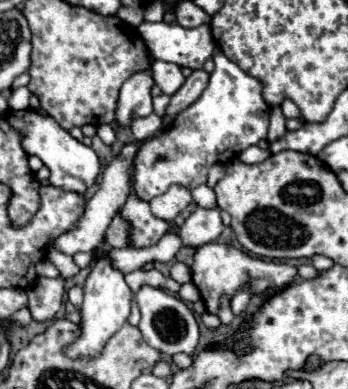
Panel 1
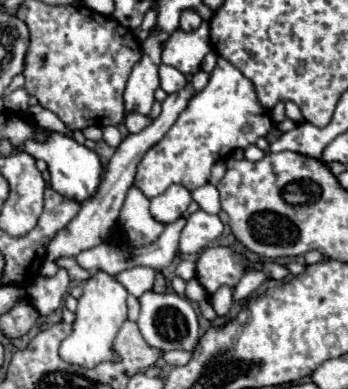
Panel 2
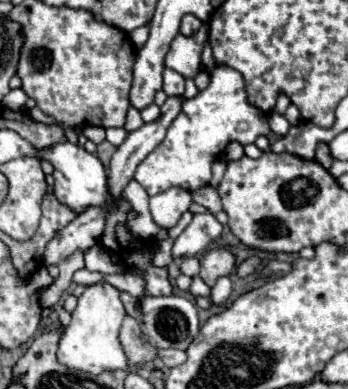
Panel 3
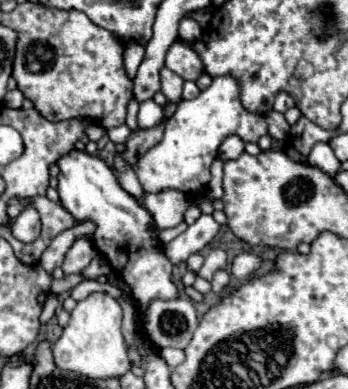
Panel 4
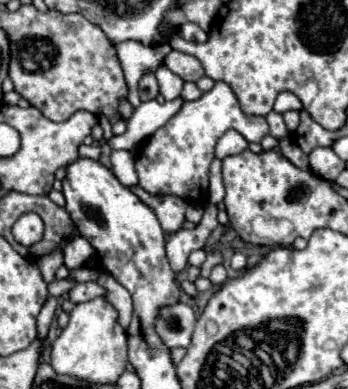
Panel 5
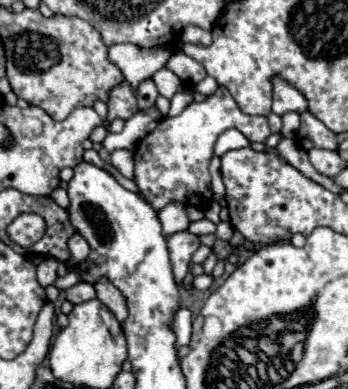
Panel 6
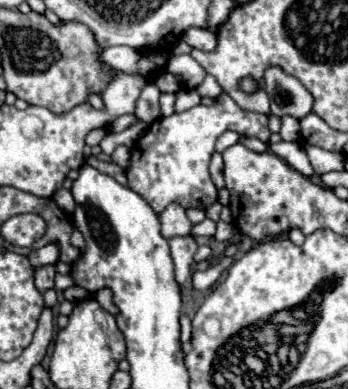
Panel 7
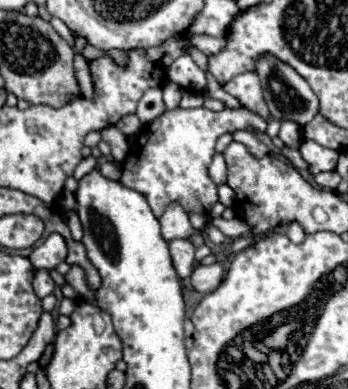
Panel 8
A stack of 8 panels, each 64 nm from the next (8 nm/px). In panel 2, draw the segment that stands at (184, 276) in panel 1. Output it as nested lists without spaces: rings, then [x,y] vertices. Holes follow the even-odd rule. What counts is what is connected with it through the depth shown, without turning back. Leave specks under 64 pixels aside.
[[[182,260],[176,268],[176,276],[184,278],[184,280],[192,280],[196,276],[196,262],[190,262],[190,260]]]

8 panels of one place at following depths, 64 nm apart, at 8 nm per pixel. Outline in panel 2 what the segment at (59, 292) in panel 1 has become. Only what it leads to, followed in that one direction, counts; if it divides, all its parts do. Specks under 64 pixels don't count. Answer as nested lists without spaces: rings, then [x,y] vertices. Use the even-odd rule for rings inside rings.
[[[60,268],[56,276],[52,278],[44,278],[38,276],[28,288],[28,296],[34,304],[34,308],[42,314],[48,316],[52,314],[60,304],[62,304],[62,294],[68,292],[68,284],[70,284],[70,276],[66,268]]]

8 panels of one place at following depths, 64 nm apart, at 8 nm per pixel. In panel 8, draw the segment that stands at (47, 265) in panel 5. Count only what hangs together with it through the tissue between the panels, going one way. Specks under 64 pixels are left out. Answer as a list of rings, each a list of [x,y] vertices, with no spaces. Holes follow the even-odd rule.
[[[38,270],[36,276],[34,276],[32,286],[34,286],[36,296],[38,296],[38,298],[44,298],[44,296],[52,294],[52,290],[54,290],[54,280],[50,278],[48,270]]]

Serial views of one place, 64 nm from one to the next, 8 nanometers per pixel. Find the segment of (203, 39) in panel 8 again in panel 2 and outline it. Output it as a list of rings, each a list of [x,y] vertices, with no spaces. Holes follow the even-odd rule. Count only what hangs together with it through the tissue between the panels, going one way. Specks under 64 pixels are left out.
[[[184,10],[184,14],[180,16],[180,28],[184,28],[184,32],[192,32],[202,24],[202,18],[194,12],[194,10]]]

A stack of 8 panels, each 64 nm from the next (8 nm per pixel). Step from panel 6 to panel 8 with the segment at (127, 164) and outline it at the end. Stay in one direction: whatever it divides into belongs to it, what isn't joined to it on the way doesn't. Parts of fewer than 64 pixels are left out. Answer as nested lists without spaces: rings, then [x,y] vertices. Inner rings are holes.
[[[110,126],[110,128],[104,128],[102,132],[102,140],[110,146],[112,150],[112,158],[116,162],[124,162],[126,154],[128,154],[128,140],[126,140],[126,134],[122,134],[116,126]]]

